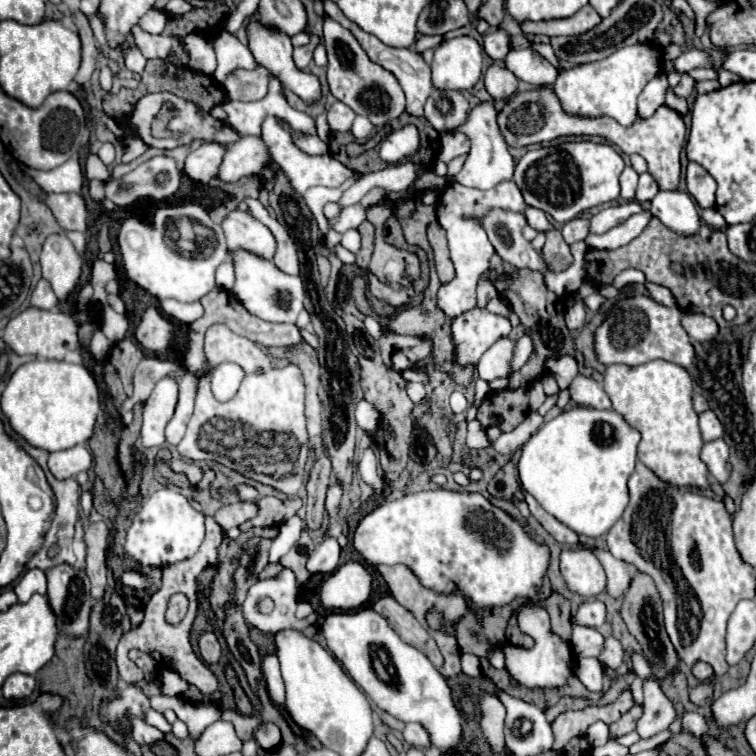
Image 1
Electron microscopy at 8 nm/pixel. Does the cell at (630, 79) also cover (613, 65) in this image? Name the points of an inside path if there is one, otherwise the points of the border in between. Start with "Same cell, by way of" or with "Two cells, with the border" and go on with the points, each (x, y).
Same cell, by way of (620, 73)

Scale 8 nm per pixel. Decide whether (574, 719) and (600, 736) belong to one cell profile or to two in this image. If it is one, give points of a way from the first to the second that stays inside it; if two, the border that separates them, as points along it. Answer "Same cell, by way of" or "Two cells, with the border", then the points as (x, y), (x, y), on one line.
Two cells, with the border (583, 737), (583, 735), (586, 733), (586, 730), (588, 730), (588, 728), (592, 726), (592, 724), (595, 724), (596, 722), (602, 721), (609, 725)

